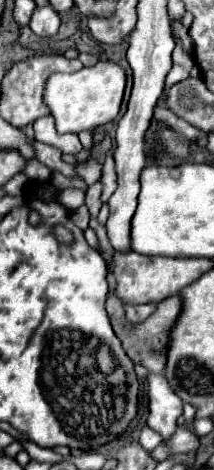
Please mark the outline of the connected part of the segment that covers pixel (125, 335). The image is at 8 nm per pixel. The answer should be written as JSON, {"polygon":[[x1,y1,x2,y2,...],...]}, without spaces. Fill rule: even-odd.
{"polygon":[[114,290,110,292,108,300,106,300,106,312,110,316,110,324,116,332,116,336,120,338,126,354,130,356,130,360,134,364,142,364,148,372,162,372,164,370,164,364,166,364,166,344,168,344,168,334,170,334,170,328,174,326,176,322,176,316,180,314,180,298,178,294,174,296,168,296,164,298,162,302,156,304,156,312,146,320,146,322,140,322,138,326,130,324,124,316,124,308,122,308,122,302,116,298],[148,348,148,352,146,352]]}

